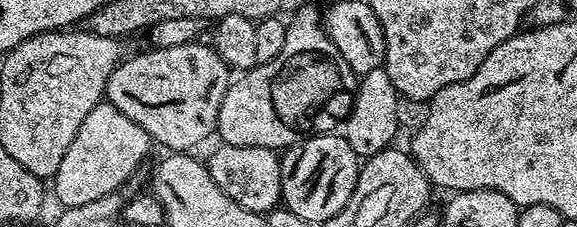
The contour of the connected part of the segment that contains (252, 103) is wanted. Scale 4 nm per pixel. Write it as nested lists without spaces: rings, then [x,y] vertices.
[[[299,19],[284,33],[279,52],[268,63],[259,61],[252,69],[232,78],[217,113],[215,135],[220,144],[264,147],[278,152],[311,135],[334,132],[351,111],[356,86],[355,71],[337,53],[337,45],[329,41],[322,26]]]

